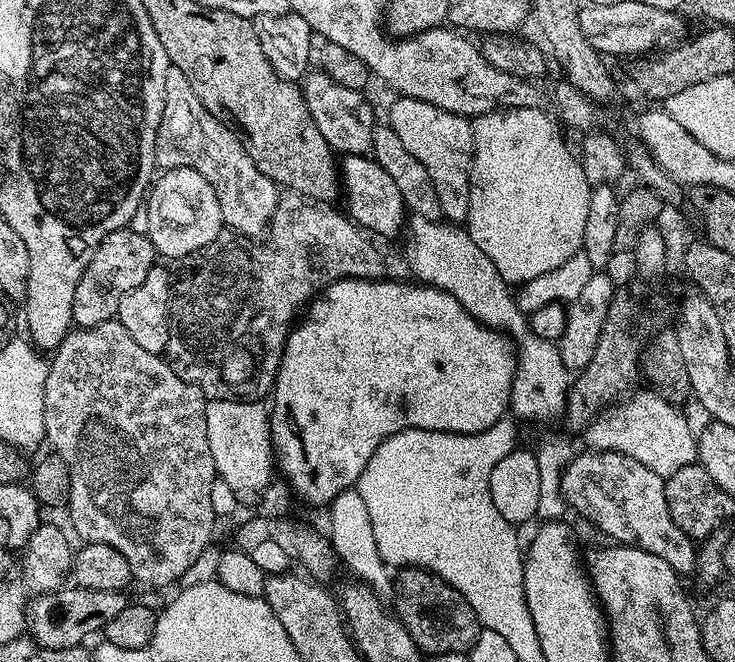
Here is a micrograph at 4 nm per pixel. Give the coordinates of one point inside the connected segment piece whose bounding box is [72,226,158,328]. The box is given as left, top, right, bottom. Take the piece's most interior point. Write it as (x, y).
(123, 258)

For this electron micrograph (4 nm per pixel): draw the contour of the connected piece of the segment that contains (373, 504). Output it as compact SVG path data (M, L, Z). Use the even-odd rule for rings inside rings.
M505 418L494 422L494 426L478 434L431 432L407 428L386 438L386 442L382 442L378 450L374 450L374 458L366 462L366 470L362 470L360 475L358 491L362 494L362 502L366 502L366 511L370 514L370 526L374 526L374 542L378 542L378 554L382 554L385 564L395 566L397 569L425 568L427 572L433 572L435 576L442 577L447 584L454 586L454 590L458 590L458 594L462 594L466 602L471 602L472 592L488 592L488 596L476 596L476 600L496 600L496 596L500 596L500 600L508 600L508 592L512 592L512 580L520 584L520 576L524 573L524 557L512 560L512 556L508 556L508 548L516 552L522 548L522 540L516 537L517 529L510 522L506 522L506 518L502 518L502 514L498 514L498 509L494 507L494 498L490 498L490 470L494 470L494 466L498 466L498 462L502 462L502 458L506 458L506 454L510 454L517 447L516 428L510 420ZM500 552L504 552L508 560L500 560Z

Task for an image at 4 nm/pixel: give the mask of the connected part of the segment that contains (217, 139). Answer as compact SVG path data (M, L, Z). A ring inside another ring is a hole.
M171 66L166 70L164 105L162 118L158 122L154 154L157 169L198 170L198 174L214 186L225 229L233 228L240 238L263 237L267 233L276 209L278 185L261 174L250 154L246 154L240 139L223 122L214 118L206 106L202 106L198 94L194 94L194 86L186 82L186 74Z

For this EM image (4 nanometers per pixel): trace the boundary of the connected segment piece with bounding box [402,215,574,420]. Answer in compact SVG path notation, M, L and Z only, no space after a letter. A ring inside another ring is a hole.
M409 215L406 220L406 231L403 233L404 256L408 259L408 268L413 272L417 281L433 288L440 288L446 294L458 298L462 306L478 322L487 328L495 328L511 338L516 346L516 373L512 383L511 411L517 412L524 420L556 420L565 415L568 407L568 389L572 387L573 373L565 366L560 357L560 349L553 341L538 338L528 324L528 316L516 304L513 289L504 281L502 274L498 274L498 266L478 250L474 238L463 227L452 222L441 222L421 216Z

